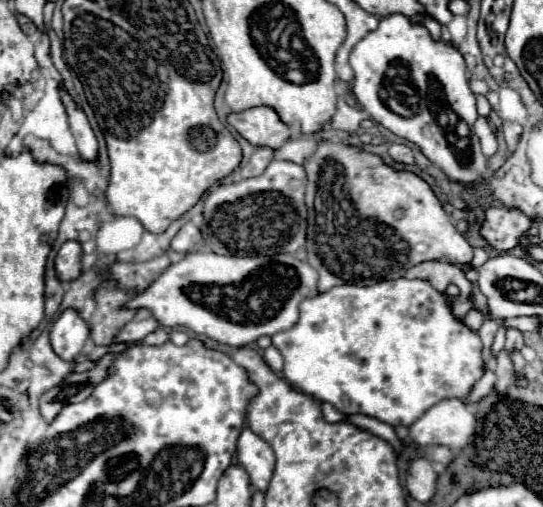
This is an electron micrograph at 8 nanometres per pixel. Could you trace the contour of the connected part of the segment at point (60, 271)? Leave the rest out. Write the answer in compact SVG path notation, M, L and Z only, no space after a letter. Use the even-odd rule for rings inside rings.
M69 240L61 246L57 258L55 258L55 270L59 280L75 280L81 276L81 258L83 258L83 248L79 242Z

